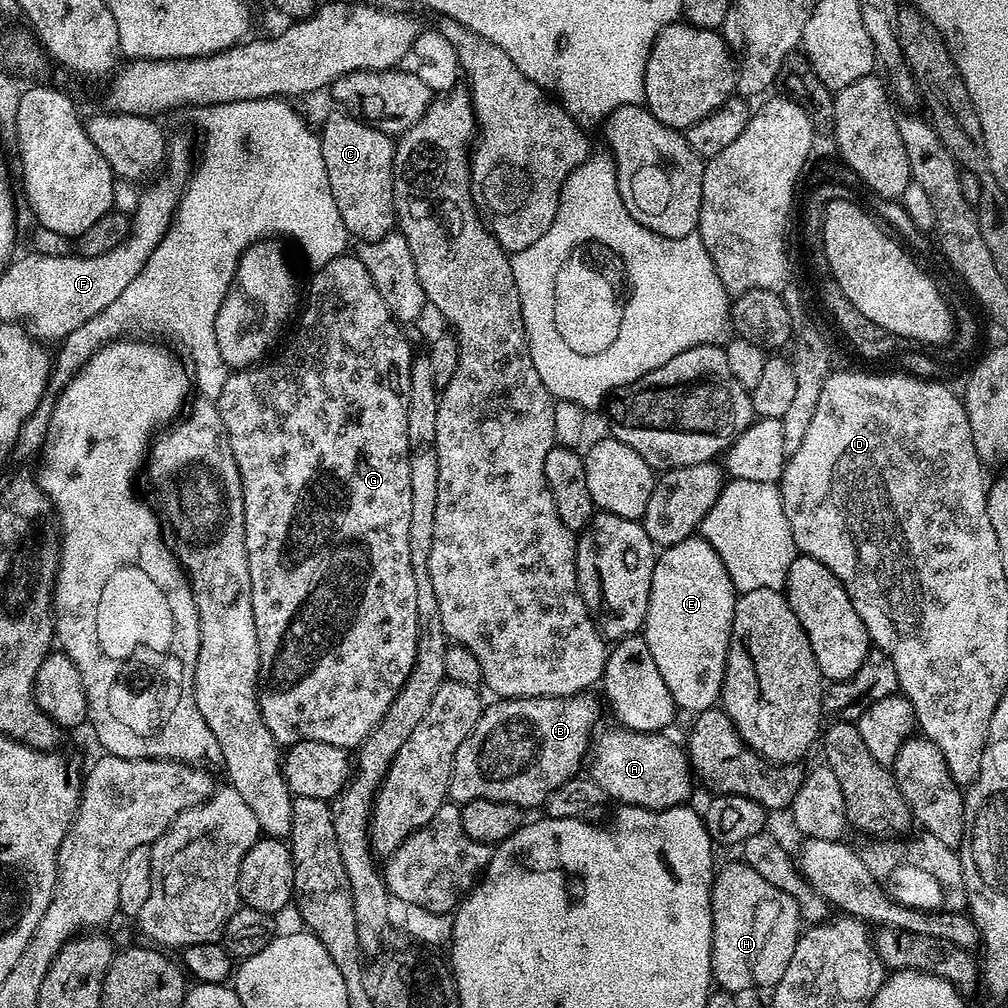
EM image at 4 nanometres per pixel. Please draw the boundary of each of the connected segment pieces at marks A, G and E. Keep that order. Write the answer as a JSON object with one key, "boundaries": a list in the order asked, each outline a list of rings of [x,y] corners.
{"boundaries":[[[[619,727],[612,728],[595,737],[590,748],[590,777],[605,791],[608,798],[619,802],[621,805],[633,804],[639,808],[649,808],[661,812],[663,808],[679,808],[692,792],[694,773],[692,765],[688,763],[688,754],[683,747],[680,748],[672,740],[667,740],[667,735],[654,732],[629,732]]],[[[359,255],[339,256],[311,274],[313,276],[312,285],[308,288],[308,309],[299,313],[300,329],[297,330],[296,337],[285,346],[281,356],[273,355],[267,362],[261,362],[251,368],[241,368],[228,375],[226,386],[222,386],[222,394],[218,397],[218,407],[228,431],[234,462],[238,462],[244,491],[250,594],[260,647],[258,695],[262,718],[277,745],[287,746],[303,740],[313,740],[333,744],[345,750],[356,750],[382,722],[386,710],[390,710],[394,698],[402,690],[414,666],[420,633],[416,613],[414,566],[410,566],[411,488],[407,442],[410,370],[414,351],[412,352],[403,330],[400,329],[403,327],[392,315],[386,302],[382,302],[382,294],[378,294],[374,278],[370,278],[370,270],[362,266]]],[[[690,535],[676,545],[665,547],[657,555],[642,635],[646,646],[650,646],[650,655],[658,665],[658,674],[662,674],[662,682],[666,682],[677,709],[684,711],[685,708],[691,714],[699,714],[707,708],[717,707],[724,691],[724,671],[728,661],[737,595],[722,558],[714,546],[710,546],[710,542],[699,535]]]]}

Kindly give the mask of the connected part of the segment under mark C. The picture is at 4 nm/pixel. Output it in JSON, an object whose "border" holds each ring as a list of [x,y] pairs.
{"border":[[[343,110],[335,111],[318,128],[330,194],[334,194],[340,220],[349,237],[357,236],[360,242],[377,240],[397,227],[392,181],[394,140],[387,132],[379,132]]]}

